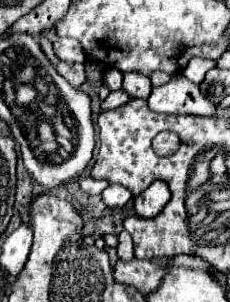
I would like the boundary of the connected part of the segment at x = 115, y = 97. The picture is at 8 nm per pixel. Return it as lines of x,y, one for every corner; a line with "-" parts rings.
119,89
119,91
111,91
109,97
101,103
101,111
105,111
105,109
117,109
117,107
125,105
129,99
131,99
131,97
129,97
123,89

